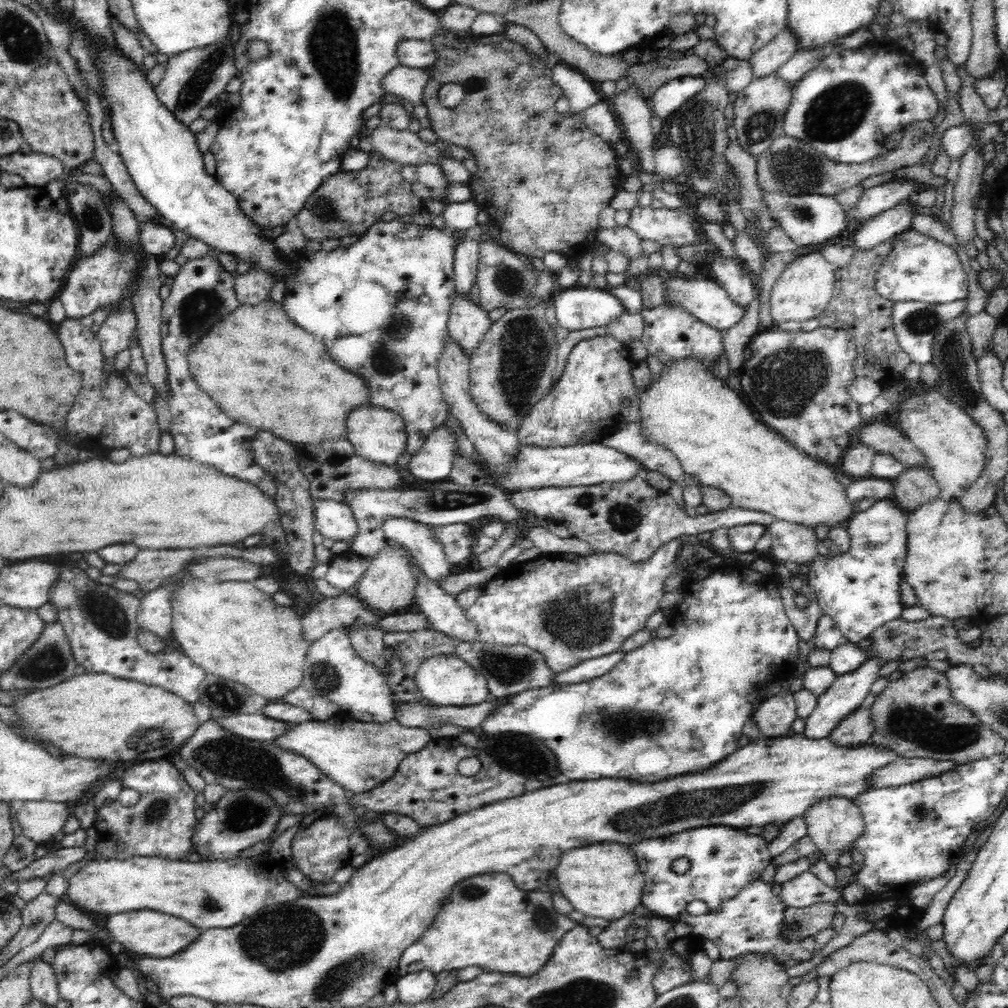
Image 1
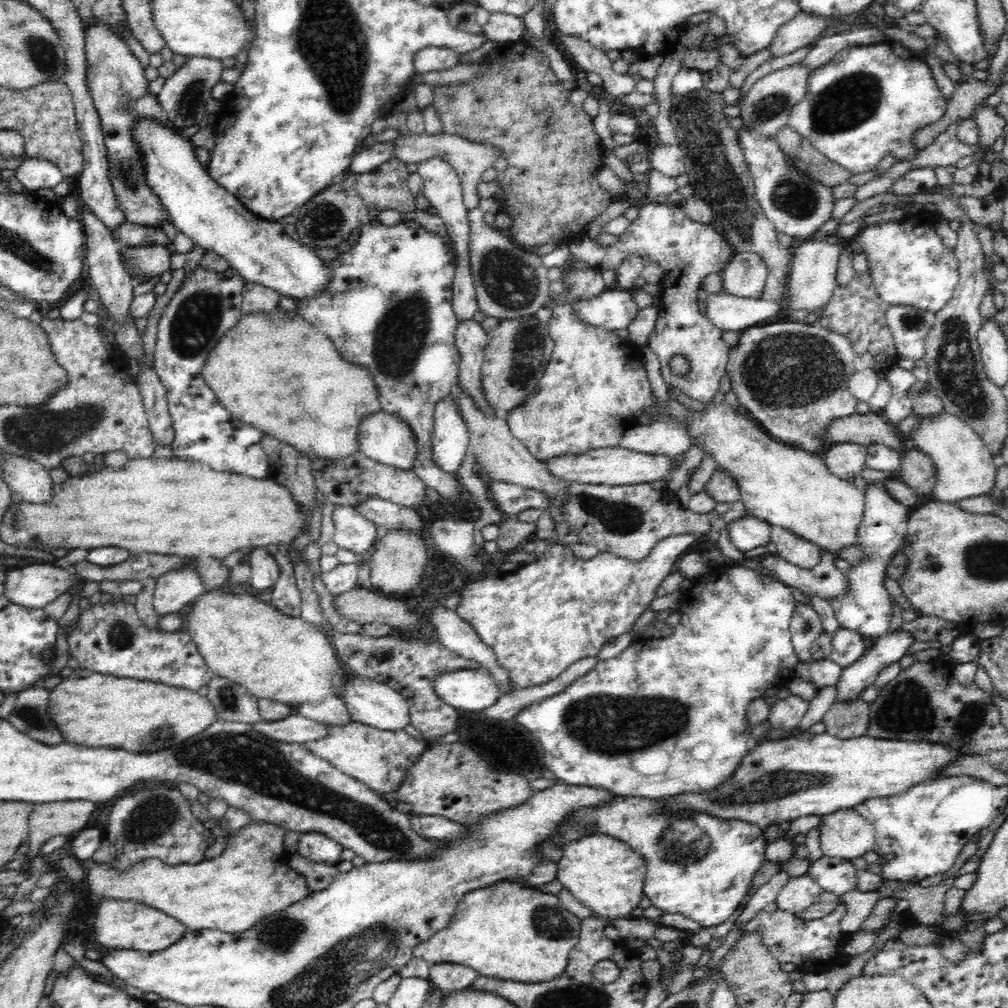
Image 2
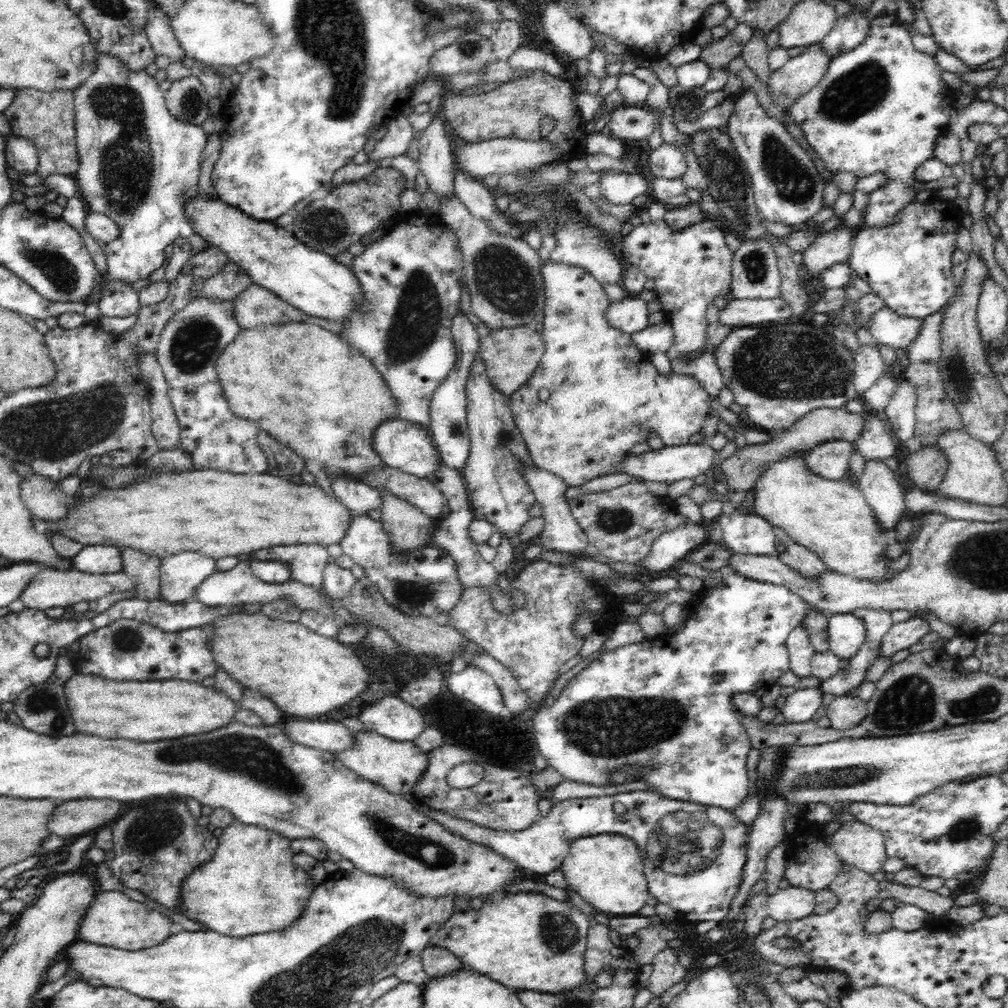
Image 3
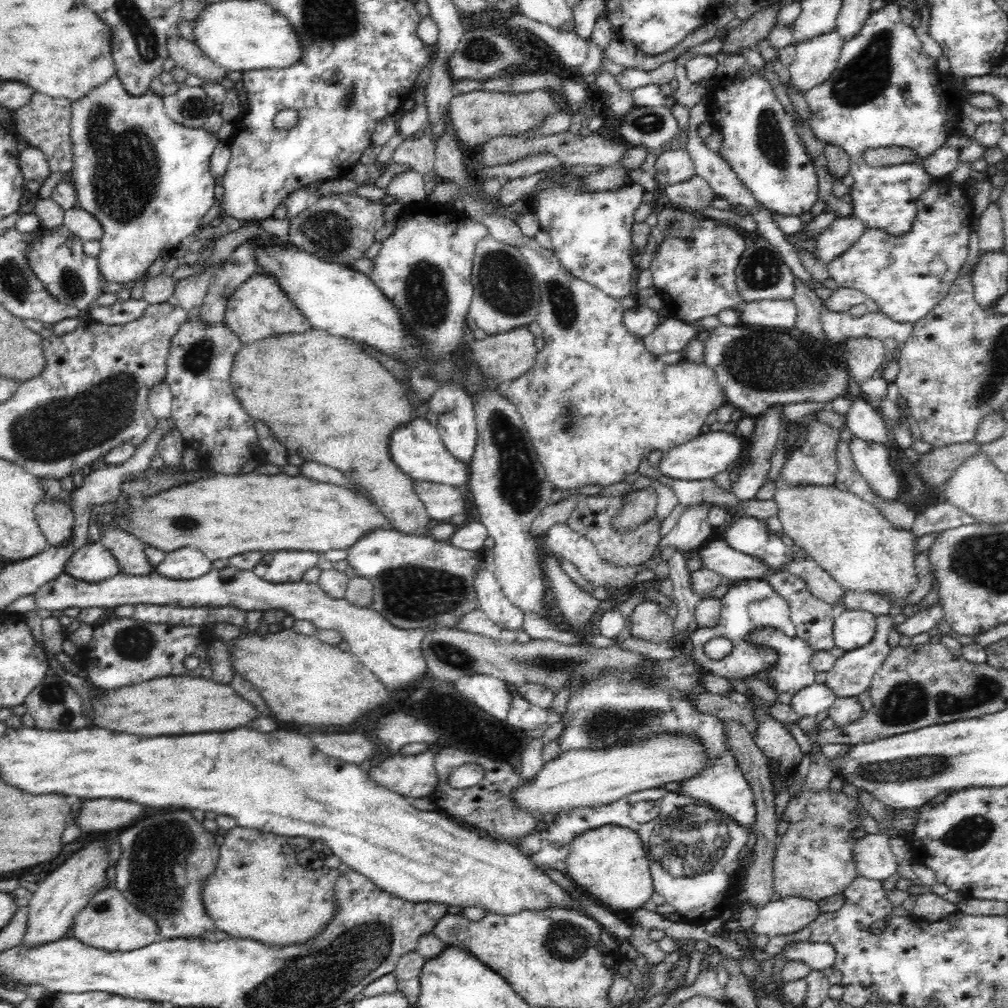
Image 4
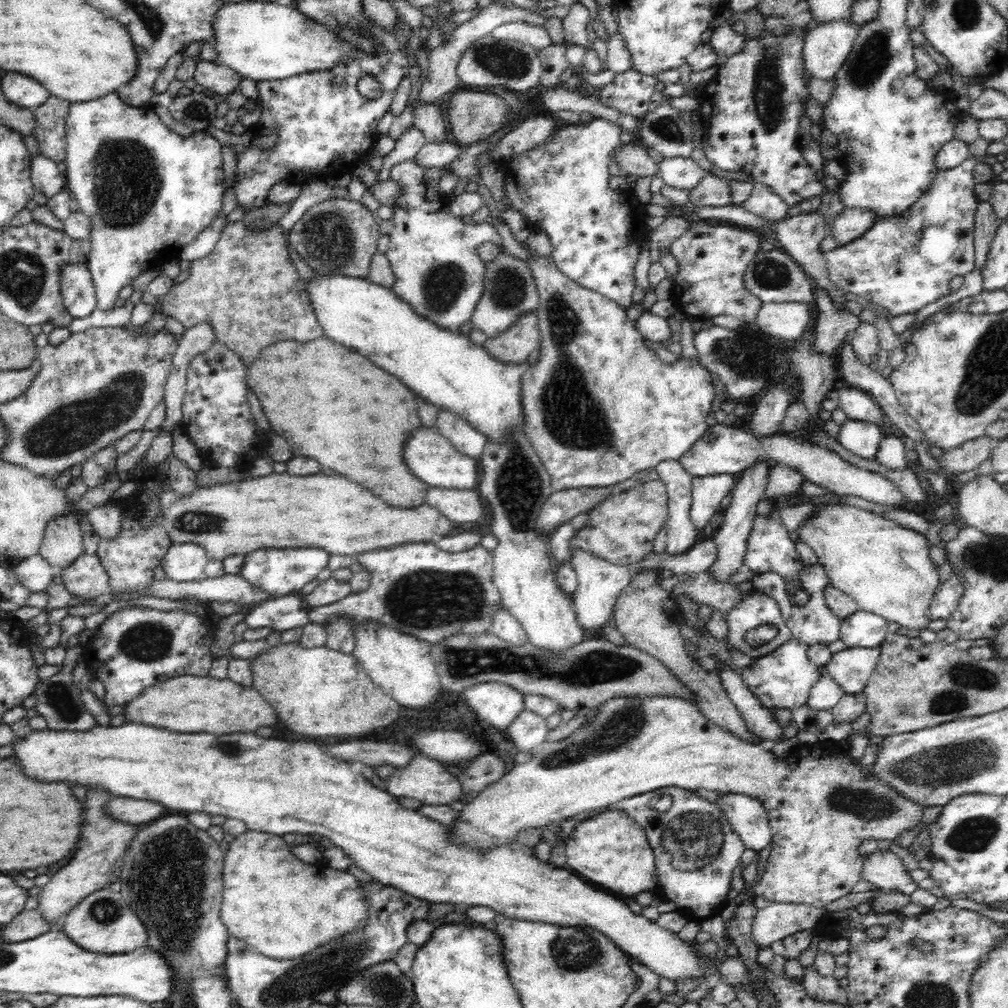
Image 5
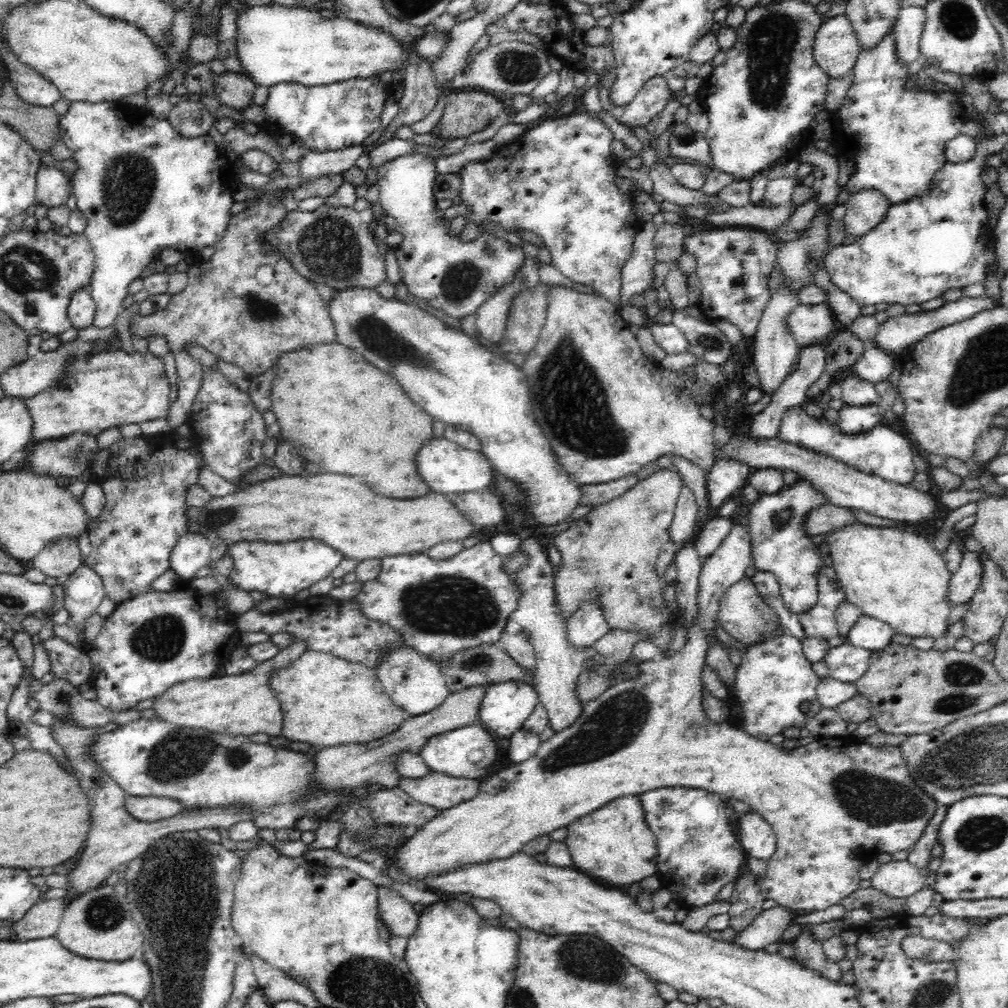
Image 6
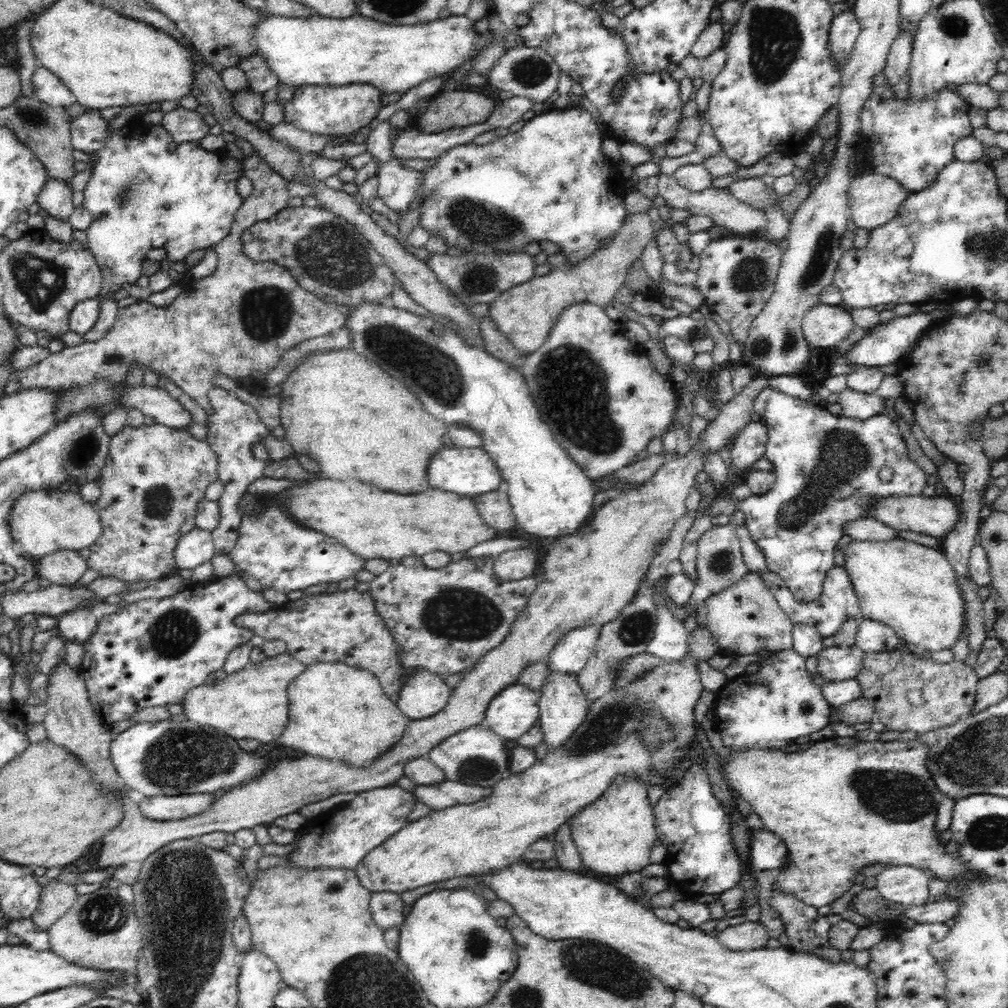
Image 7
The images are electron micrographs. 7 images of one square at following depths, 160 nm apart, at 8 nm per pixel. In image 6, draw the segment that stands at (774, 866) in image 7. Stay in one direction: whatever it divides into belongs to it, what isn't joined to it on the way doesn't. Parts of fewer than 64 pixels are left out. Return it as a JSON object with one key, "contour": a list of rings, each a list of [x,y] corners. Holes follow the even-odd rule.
{"contour":[[[752,810],[738,816],[738,839],[746,858],[768,861],[775,854],[777,836],[774,829]]]}

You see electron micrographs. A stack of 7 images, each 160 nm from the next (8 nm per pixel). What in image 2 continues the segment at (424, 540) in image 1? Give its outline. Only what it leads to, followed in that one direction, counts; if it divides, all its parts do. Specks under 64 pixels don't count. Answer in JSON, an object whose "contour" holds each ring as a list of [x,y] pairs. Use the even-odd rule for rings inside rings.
{"contour":[[[369,496],[357,502],[354,506],[381,532],[404,527],[420,533],[422,519],[414,508],[404,508],[380,497]]]}

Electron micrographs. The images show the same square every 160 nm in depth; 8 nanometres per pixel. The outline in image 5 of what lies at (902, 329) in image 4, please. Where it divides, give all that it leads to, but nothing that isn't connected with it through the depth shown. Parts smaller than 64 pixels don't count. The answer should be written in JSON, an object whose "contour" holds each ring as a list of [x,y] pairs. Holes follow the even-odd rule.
{"contour":[[[812,281],[812,291],[816,297],[815,305],[819,313],[815,322],[814,340],[811,349],[816,354],[831,355],[840,348],[846,337],[861,323],[860,317],[846,311],[842,312],[831,303],[828,292]]]}

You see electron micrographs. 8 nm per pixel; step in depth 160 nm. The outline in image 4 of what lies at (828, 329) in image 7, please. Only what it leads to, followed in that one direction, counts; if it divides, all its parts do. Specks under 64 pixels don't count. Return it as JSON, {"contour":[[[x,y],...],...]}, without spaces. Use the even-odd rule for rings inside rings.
{"contour":[[[758,300],[744,304],[740,318],[752,326],[773,326],[790,330],[798,316],[796,303],[790,300]]]}

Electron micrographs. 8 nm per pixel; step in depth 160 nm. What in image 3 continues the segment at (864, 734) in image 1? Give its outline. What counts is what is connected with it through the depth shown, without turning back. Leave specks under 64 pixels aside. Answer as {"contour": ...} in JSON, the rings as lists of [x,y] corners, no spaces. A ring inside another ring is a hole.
{"contour":[[[851,694],[833,698],[826,710],[831,728],[835,730],[850,730],[858,726],[867,716],[867,702]]]}

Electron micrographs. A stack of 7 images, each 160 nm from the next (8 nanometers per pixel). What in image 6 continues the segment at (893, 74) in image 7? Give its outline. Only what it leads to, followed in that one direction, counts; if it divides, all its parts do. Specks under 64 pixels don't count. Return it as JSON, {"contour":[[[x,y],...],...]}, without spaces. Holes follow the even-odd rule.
{"contour":[[[920,6],[902,7],[895,27],[895,47],[900,62],[910,64],[921,60],[919,42],[925,23],[925,9]]]}

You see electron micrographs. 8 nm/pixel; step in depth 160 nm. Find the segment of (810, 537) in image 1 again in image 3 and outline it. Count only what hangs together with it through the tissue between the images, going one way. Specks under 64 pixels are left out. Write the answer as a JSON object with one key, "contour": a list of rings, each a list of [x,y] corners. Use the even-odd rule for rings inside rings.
{"contour":[[[773,526],[776,542],[784,544],[786,550],[778,554],[779,559],[790,568],[798,571],[798,574],[810,579],[820,577],[827,570],[823,560],[814,554],[814,551],[808,550],[805,546],[796,544],[786,532],[777,526]]]}

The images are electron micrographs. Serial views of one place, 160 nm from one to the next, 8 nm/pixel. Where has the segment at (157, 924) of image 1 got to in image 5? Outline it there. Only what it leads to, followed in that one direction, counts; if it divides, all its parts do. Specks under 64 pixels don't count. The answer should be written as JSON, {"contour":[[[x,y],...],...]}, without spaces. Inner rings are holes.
{"contour":[[[104,887],[83,898],[65,914],[61,929],[66,936],[90,952],[100,954],[126,954],[147,946],[148,931],[137,914],[128,906],[121,891],[115,892]]]}

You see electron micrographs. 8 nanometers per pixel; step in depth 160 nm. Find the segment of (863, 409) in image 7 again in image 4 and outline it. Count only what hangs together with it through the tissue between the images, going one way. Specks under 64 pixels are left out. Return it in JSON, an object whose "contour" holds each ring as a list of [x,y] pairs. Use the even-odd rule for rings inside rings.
{"contour":[[[854,435],[849,442],[858,472],[866,479],[870,488],[878,497],[896,500],[900,490],[900,476],[890,465],[890,456],[886,445],[878,442],[866,442]]]}

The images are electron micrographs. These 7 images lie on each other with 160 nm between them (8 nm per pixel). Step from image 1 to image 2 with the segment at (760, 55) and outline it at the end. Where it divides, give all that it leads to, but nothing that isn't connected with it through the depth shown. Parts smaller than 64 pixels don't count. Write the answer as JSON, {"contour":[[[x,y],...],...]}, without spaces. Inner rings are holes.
{"contour":[[[801,8],[794,18],[791,18],[778,30],[769,46],[772,51],[770,59],[790,54],[798,48],[814,43],[824,30],[832,28],[842,21],[842,19],[816,17]]]}

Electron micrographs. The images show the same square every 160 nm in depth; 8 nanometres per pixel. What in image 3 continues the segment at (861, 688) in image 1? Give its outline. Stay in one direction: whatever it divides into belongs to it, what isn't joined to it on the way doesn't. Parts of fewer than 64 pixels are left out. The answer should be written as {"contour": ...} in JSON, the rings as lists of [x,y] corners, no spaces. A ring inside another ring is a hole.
{"contour":[[[914,616],[910,620],[906,620],[906,622],[894,624],[882,640],[883,646],[879,658],[892,657],[898,651],[910,648],[930,631],[930,626],[926,620]]]}

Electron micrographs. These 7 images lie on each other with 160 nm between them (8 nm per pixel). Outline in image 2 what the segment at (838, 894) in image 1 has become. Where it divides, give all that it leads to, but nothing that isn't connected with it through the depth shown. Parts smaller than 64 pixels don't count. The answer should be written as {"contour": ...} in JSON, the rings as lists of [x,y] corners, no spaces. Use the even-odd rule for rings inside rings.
{"contour":[[[806,874],[790,877],[780,889],[775,900],[777,908],[793,915],[808,910],[824,890],[813,878]],[[852,890],[852,892],[846,892],[846,894],[838,896],[841,904],[846,905],[848,910],[846,920],[848,935],[862,929],[862,924],[864,924],[866,918],[870,916],[876,903],[880,901],[880,898],[884,897],[884,893],[880,890],[867,892]]]}

